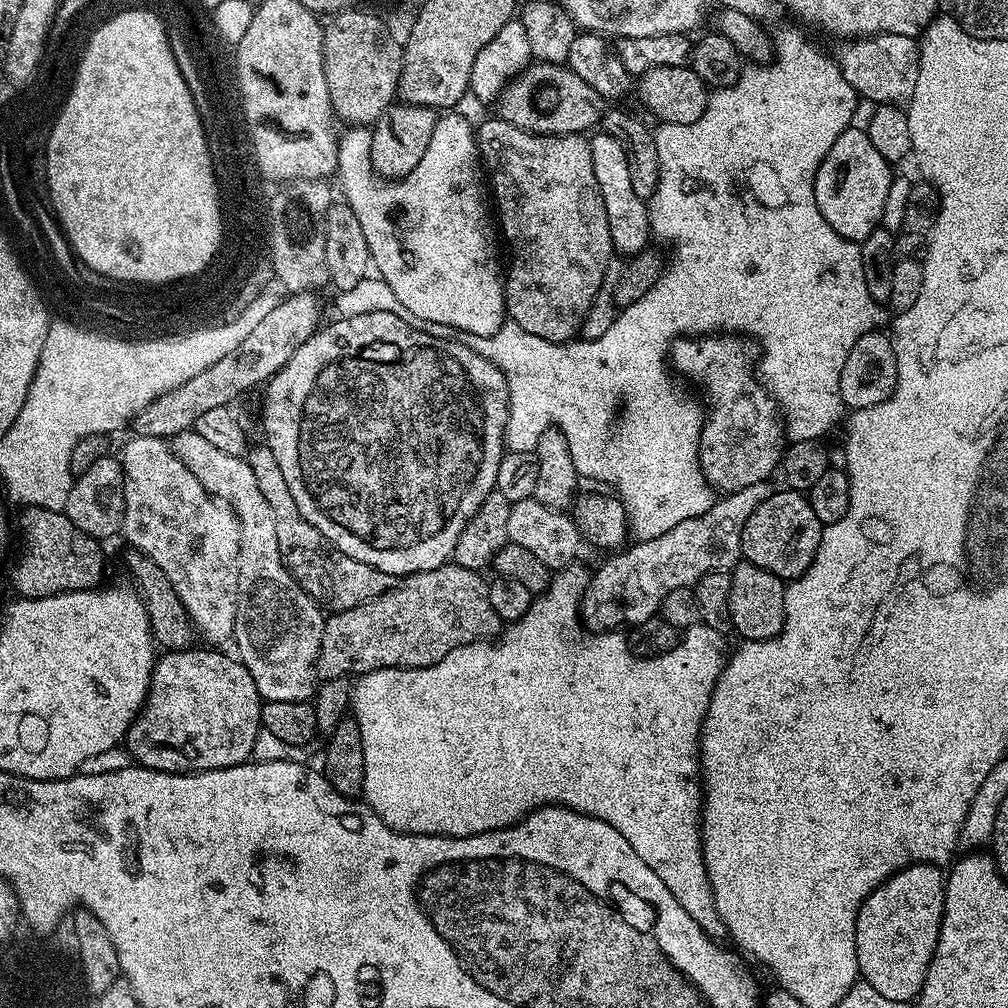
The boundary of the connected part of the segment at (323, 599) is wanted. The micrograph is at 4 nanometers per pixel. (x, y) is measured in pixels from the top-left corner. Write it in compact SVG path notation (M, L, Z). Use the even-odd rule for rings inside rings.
M253 443L247 449L246 459L250 470L254 470L254 478L258 478L258 490L266 497L266 502L276 511L278 526L278 550L284 559L288 572L306 590L321 609L329 613L350 610L354 606L362 606L391 588L396 587L397 577L386 574L374 566L366 566L366 562L358 562L350 558L350 554L342 554L330 543L323 532L310 526L306 518L298 510L298 502L294 502L294 494L290 494L290 486L286 486L286 478L282 478L282 469L268 449L267 443Z

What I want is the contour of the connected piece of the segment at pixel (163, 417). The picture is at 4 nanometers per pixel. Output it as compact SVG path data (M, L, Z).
M297 292L284 298L288 300L281 299L274 306L273 312L244 339L242 346L238 346L238 350L226 354L226 358L214 362L214 366L210 366L202 374L196 374L194 378L190 378L190 382L184 382L182 386L150 402L146 410L142 410L130 421L130 428L133 428L131 431L138 436L177 436L180 432L195 429L198 418L202 418L206 410L229 406L243 392L267 385L276 372L282 370L286 362L290 362L298 346L305 344L321 327L320 304L316 298L316 292Z

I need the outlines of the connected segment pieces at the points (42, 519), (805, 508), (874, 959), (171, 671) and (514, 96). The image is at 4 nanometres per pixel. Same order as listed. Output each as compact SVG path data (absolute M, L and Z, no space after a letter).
M25 507L20 516L20 553L16 556L16 565L12 568L12 584L16 587L15 595L26 600L37 600L47 596L57 596L63 592L77 592L97 587L104 576L105 545L93 536L88 536L65 512L55 512L45 508Z
M773 491L772 496L766 498L750 518L746 518L746 526L742 526L740 554L747 563L762 566L762 570L770 570L770 574L778 579L791 582L806 571L810 562L814 562L822 525L805 493L783 491Z
M912 864L882 882L856 915L856 953L862 980L885 998L915 1001L938 946L946 876L935 864Z
M200 647L183 648L180 652L165 651L153 664L148 696L126 737L126 747L139 767L181 774L209 772L238 766L252 756L254 742L262 731L258 686L254 686L250 670L246 670L235 655L227 656L224 650Z
M529 63L500 93L499 104L499 119L539 136L565 136L575 132L584 134L589 131L587 128L595 129L606 115L604 97L563 64Z

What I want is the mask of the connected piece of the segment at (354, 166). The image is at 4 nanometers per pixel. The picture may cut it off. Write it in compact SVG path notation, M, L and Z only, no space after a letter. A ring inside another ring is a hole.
M452 110L441 115L434 126L434 134L430 138L430 146L426 154L422 154L422 162L410 170L410 174L396 179L377 176L372 170L372 159L370 158L370 142L372 133L364 126L348 126L339 133L338 136L338 162L336 163L335 175L340 176L340 188L344 191L343 203L358 214L358 223L362 225L362 234L366 234L366 246L370 257L370 264L378 273L380 279L394 290L394 295L398 297L398 302L406 306L406 310L411 310L413 314L418 314L418 318L423 320L443 320L445 322L457 322L459 327L470 334L479 336L492 336L500 327L506 323L506 313L504 310L504 282L502 275L502 260L496 257L496 240L498 244L498 228L494 223L494 212L490 207L490 196L486 191L486 180L480 177L482 173L482 161L480 151L476 148L476 128L464 116L459 116L459 111Z

